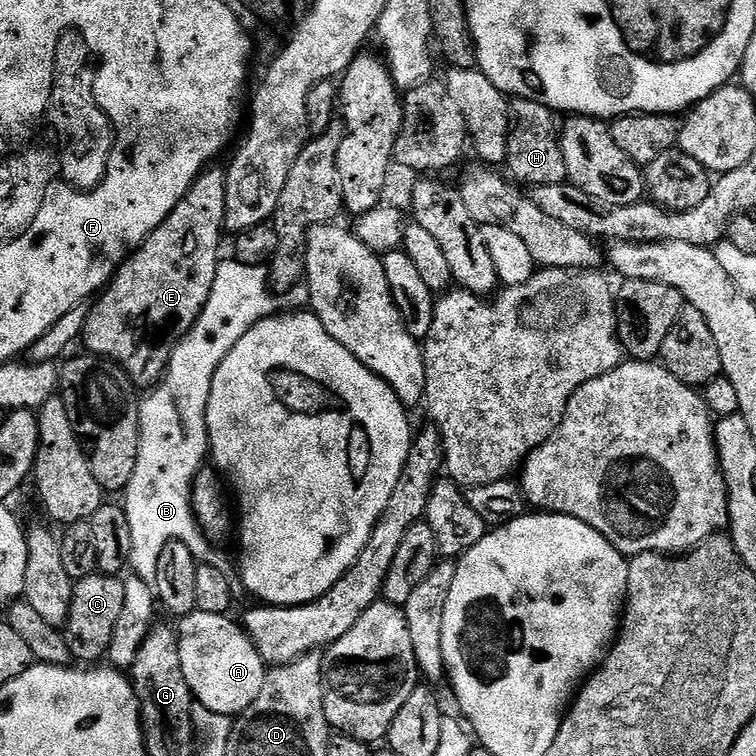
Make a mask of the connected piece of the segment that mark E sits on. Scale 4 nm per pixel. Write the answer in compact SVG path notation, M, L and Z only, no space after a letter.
M209 166L192 183L192 188L170 210L170 214L148 235L140 247L116 270L116 275L108 281L106 287L95 297L88 309L82 344L94 356L104 356L120 365L132 379L137 389L148 390L160 383L165 370L180 342L181 336L198 322L210 290L214 290L214 274L222 259L220 239L226 236L224 219L226 218L226 180L227 171L223 167Z

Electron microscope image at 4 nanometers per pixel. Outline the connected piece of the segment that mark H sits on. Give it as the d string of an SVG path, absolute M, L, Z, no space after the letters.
M516 98L511 101L510 111L512 132L508 135L506 168L509 168L507 171L511 179L521 185L528 184L527 186L554 186L565 183L568 175L566 158L562 158L560 145L561 129L558 127L558 120L552 109L533 100Z

